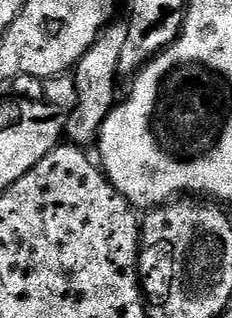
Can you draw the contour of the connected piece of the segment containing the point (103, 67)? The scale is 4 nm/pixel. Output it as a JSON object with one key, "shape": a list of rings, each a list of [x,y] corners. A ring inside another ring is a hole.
{"shape":[[[109,24],[105,26],[100,39],[84,54],[80,63],[74,68],[76,74],[76,107],[72,115],[66,118],[66,134],[75,145],[88,148],[99,139],[100,129],[104,126],[113,109],[118,105],[116,98],[116,77],[122,74],[120,61],[122,60],[122,48],[125,47],[128,27],[121,24]]]}

